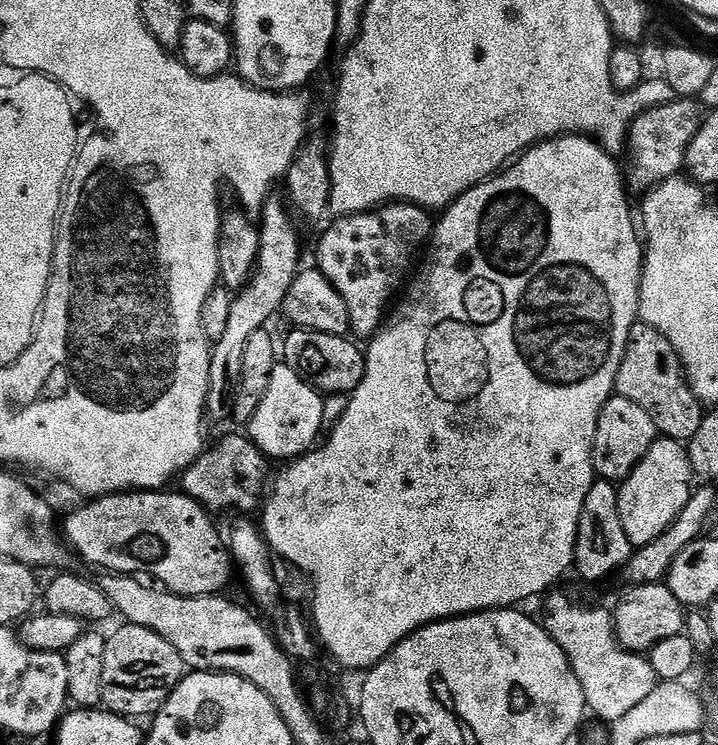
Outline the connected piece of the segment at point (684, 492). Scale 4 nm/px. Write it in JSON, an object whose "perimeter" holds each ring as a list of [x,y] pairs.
{"perimeter":[[[657,438],[618,488],[618,514],[622,514],[622,530],[626,530],[633,549],[662,538],[690,502],[693,491],[694,477],[687,447],[678,440]]]}

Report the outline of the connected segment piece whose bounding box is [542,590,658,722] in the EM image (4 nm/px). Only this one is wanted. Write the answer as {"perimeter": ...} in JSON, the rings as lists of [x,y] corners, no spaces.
{"perimeter":[[[561,590],[547,593],[542,623],[544,629],[562,646],[562,654],[570,662],[578,682],[582,682],[582,694],[589,713],[597,721],[613,722],[625,717],[634,706],[640,705],[658,683],[654,666],[650,666],[647,655],[628,652],[616,637],[616,622],[611,611],[604,608],[587,608],[571,600]]]}

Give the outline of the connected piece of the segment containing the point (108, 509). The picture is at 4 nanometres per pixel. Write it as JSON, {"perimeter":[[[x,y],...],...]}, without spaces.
{"perimeter":[[[129,490],[84,502],[77,512],[69,514],[65,524],[63,521],[63,539],[79,559],[81,556],[86,563],[93,564],[96,568],[104,568],[100,570],[105,573],[153,576],[148,578],[179,596],[215,596],[223,593],[232,576],[234,580],[234,561],[225,537],[216,529],[216,524],[212,521],[215,519],[207,508],[202,507],[194,498],[185,496],[183,491],[168,491]]]}

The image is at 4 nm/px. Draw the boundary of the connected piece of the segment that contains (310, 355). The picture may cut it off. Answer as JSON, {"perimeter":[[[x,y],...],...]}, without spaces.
{"perimeter":[[[296,328],[282,340],[282,360],[325,397],[340,396],[343,392],[351,394],[362,382],[366,359],[362,348],[351,342],[356,343],[348,336],[308,332],[305,328]]]}

